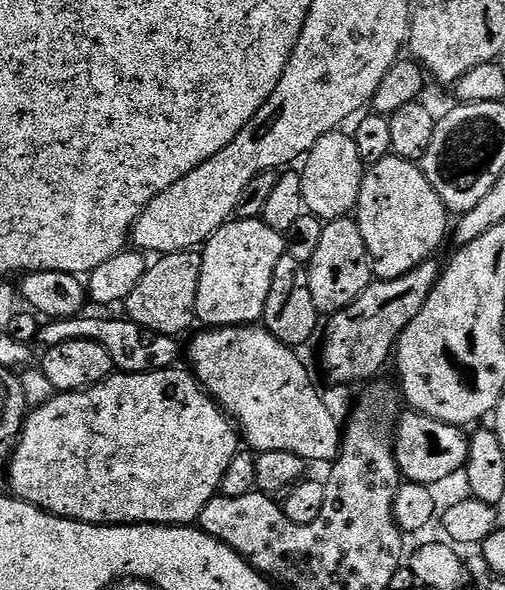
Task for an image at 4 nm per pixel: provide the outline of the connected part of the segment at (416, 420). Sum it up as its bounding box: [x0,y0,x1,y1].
[394,413,469,484]

